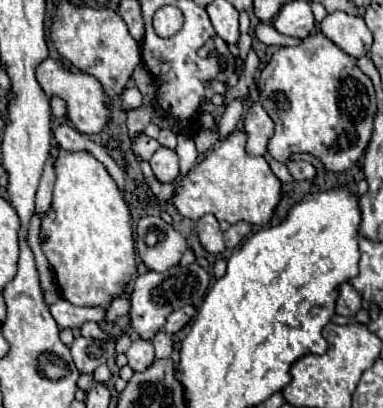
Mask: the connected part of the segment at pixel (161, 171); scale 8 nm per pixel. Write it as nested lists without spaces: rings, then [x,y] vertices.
[[[159,147],[149,163],[159,181],[173,181],[179,175],[179,157],[173,149]]]

